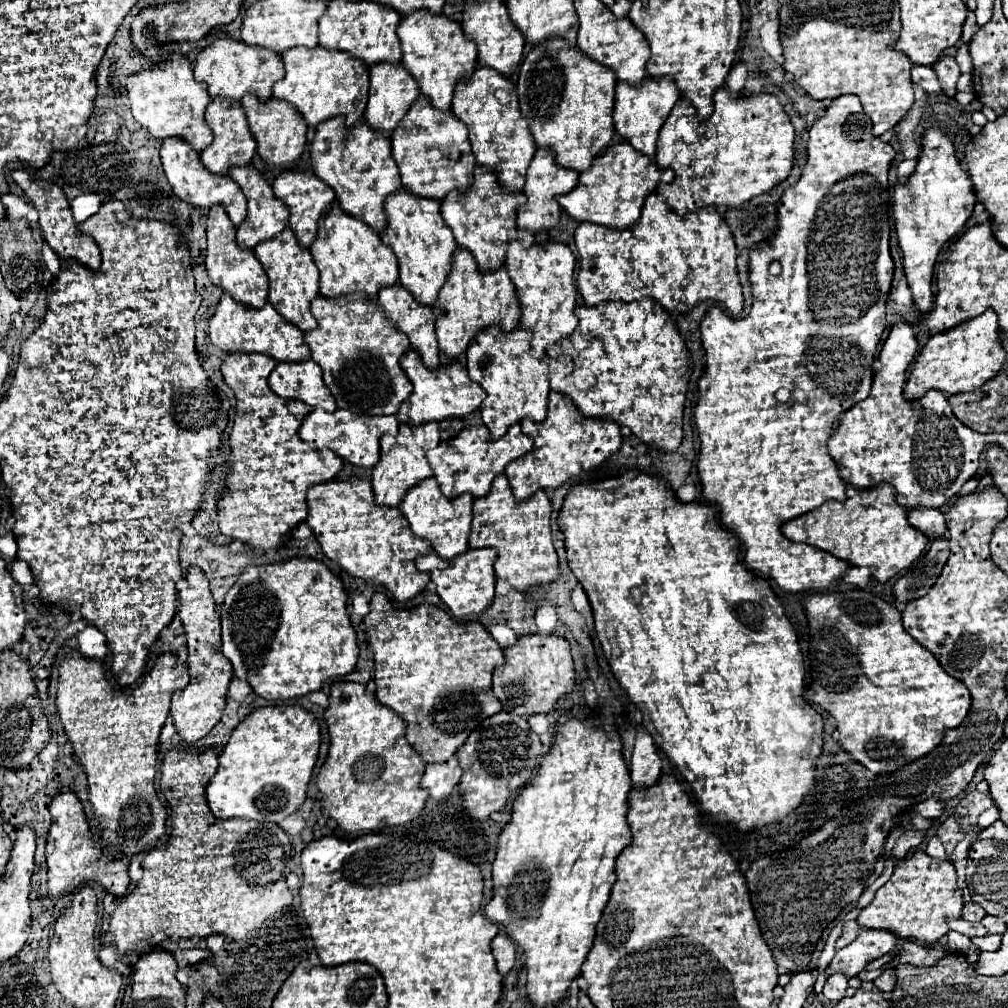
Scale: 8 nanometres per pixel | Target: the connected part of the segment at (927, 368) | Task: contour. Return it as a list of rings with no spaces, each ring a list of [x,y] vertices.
[[[987,309],[975,319],[969,319],[949,331],[941,331],[929,337],[925,347],[919,351],[905,385],[907,399],[917,399],[929,389],[943,391],[947,395],[965,393],[979,389],[985,381],[997,375],[1005,363],[1005,349],[999,339],[997,315]]]

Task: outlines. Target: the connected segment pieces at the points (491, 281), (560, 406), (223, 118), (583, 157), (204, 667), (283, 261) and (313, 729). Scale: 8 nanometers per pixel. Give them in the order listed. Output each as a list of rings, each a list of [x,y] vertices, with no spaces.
[[[459,247],[455,251],[453,269],[433,305],[433,313],[435,313],[435,333],[439,341],[439,351],[445,353],[447,357],[459,357],[461,353],[467,351],[471,339],[487,327],[513,331],[519,323],[521,309],[515,295],[515,287],[505,267],[501,267],[495,273],[479,273],[473,255]]]
[[[551,391],[549,393],[549,409],[547,417],[537,425],[531,419],[521,421],[521,429],[531,437],[533,449],[521,457],[511,461],[505,467],[505,475],[509,479],[511,491],[517,501],[525,501],[541,489],[557,489],[569,479],[577,479],[583,473],[589,473],[603,465],[611,455],[615,455],[621,447],[621,431],[609,419],[587,419],[583,417],[571,403],[569,397]]]
[[[215,99],[205,111],[205,121],[215,137],[213,143],[201,153],[201,163],[207,167],[207,171],[215,175],[227,175],[231,167],[245,167],[251,163],[257,143],[247,127],[241,103],[229,103],[227,99]]]
[[[551,37],[539,47],[531,47],[525,55],[519,77],[519,109],[527,119],[537,147],[549,147],[555,163],[577,173],[589,171],[593,159],[601,155],[613,139],[613,99],[615,73],[599,63],[591,63],[577,47],[569,47],[565,39]]]
[[[191,567],[187,577],[187,587],[179,591],[179,611],[185,639],[187,639],[187,665],[191,681],[185,689],[173,693],[171,699],[171,719],[179,733],[179,737],[187,743],[195,743],[205,737],[221,719],[225,709],[225,697],[229,681],[233,679],[233,667],[225,655],[221,655],[221,619],[215,611],[215,599],[209,589],[209,581],[205,579],[199,567]]]
[[[285,229],[275,239],[259,243],[259,247],[255,247],[255,257],[261,261],[267,277],[269,277],[269,303],[273,305],[273,309],[283,319],[287,319],[289,323],[293,323],[295,327],[299,327],[305,333],[315,329],[317,321],[311,315],[309,305],[319,295],[319,271],[313,263],[309,249],[299,245],[299,241],[295,239],[291,229]]]
[[[267,705],[249,713],[231,733],[229,743],[225,745],[219,757],[217,775],[207,785],[207,803],[215,817],[231,819],[241,817],[247,821],[281,821],[287,815],[295,813],[305,801],[307,783],[311,779],[317,753],[319,753],[319,725],[311,713],[295,705]]]

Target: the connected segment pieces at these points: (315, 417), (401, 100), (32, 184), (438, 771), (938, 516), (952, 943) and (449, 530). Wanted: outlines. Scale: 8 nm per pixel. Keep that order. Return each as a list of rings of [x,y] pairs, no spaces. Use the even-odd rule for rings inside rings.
[[[321,407],[311,409],[303,425],[299,427],[299,437],[315,449],[331,449],[341,459],[357,465],[357,467],[373,467],[379,461],[379,439],[383,433],[397,433],[397,419],[391,417],[369,417],[357,415],[351,411],[337,409],[333,413],[325,413]]]
[[[379,63],[379,67],[369,69],[369,75],[371,75],[371,87],[369,87],[369,101],[367,101],[367,109],[365,109],[365,121],[373,131],[391,135],[393,129],[397,127],[397,123],[405,117],[409,107],[419,97],[419,87],[417,87],[415,79],[405,71],[403,65],[391,67],[389,63]]]
[[[17,169],[11,173],[13,181],[25,191],[25,195],[31,199],[33,207],[39,211],[39,225],[43,229],[43,237],[45,241],[49,243],[49,247],[61,257],[61,259],[75,259],[79,261],[81,265],[89,267],[91,271],[95,271],[99,265],[101,265],[101,251],[97,247],[97,243],[87,237],[85,233],[81,233],[77,229],[77,223],[73,221],[73,215],[71,215],[71,207],[69,207],[69,201],[65,199],[61,187],[57,185],[41,185],[37,179],[31,179],[31,175],[23,169]]]
[[[435,763],[429,765],[421,777],[421,787],[429,791],[429,797],[435,801],[445,801],[453,787],[461,779],[461,767],[455,763]]]
[[[911,507],[907,517],[909,523],[927,537],[939,537],[945,533],[945,515],[935,507]]]
[[[949,931],[947,933],[947,947],[951,949],[951,951],[959,951],[959,953],[967,953],[969,949],[971,949],[971,941],[965,937],[965,935],[961,935],[961,933],[955,933],[955,931]]]
[[[433,477],[427,479],[427,483],[419,483],[411,487],[411,491],[407,491],[403,501],[399,503],[399,511],[409,521],[411,531],[421,539],[431,541],[433,551],[441,559],[453,559],[469,549],[467,539],[469,539],[469,527],[473,519],[471,509],[473,509],[473,497],[469,493],[463,493],[457,499],[445,499],[445,495],[439,491],[439,485],[435,483]]]

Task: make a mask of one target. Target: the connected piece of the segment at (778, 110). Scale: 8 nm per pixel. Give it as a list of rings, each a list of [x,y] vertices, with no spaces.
[[[719,89],[715,93],[715,111],[707,121],[697,121],[695,108],[685,98],[681,98],[673,107],[665,125],[661,127],[657,141],[655,163],[661,169],[673,169],[673,183],[661,183],[657,187],[657,195],[661,195],[667,207],[679,217],[705,209],[705,207],[739,207],[749,199],[773,189],[781,183],[791,167],[793,167],[793,135],[795,129],[789,123],[787,113],[775,95],[759,93],[759,95],[731,95],[727,89]]]

